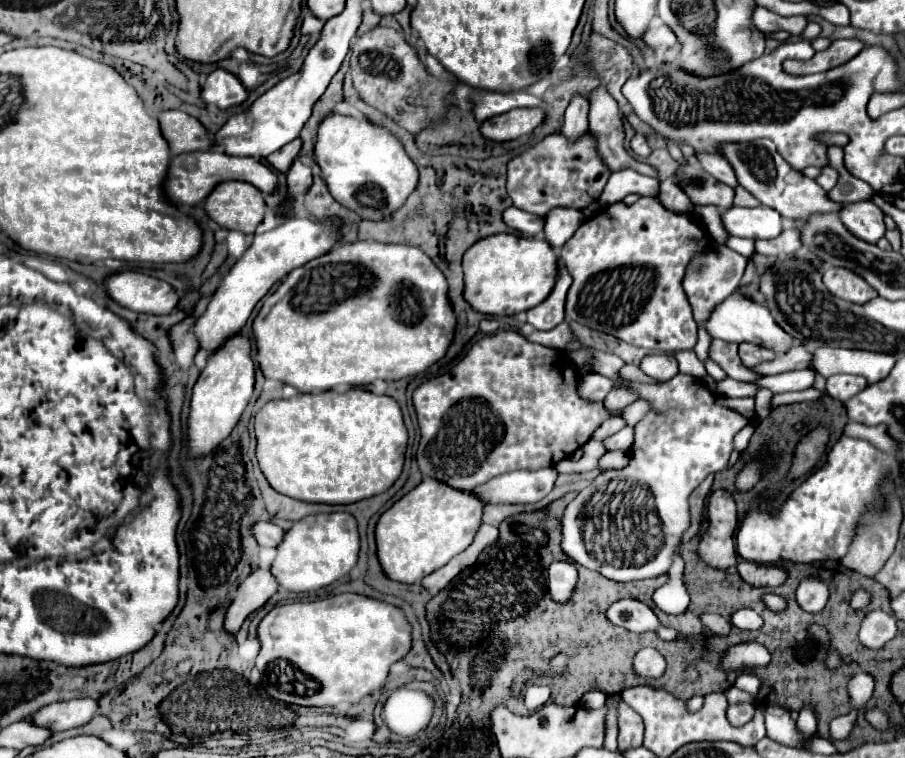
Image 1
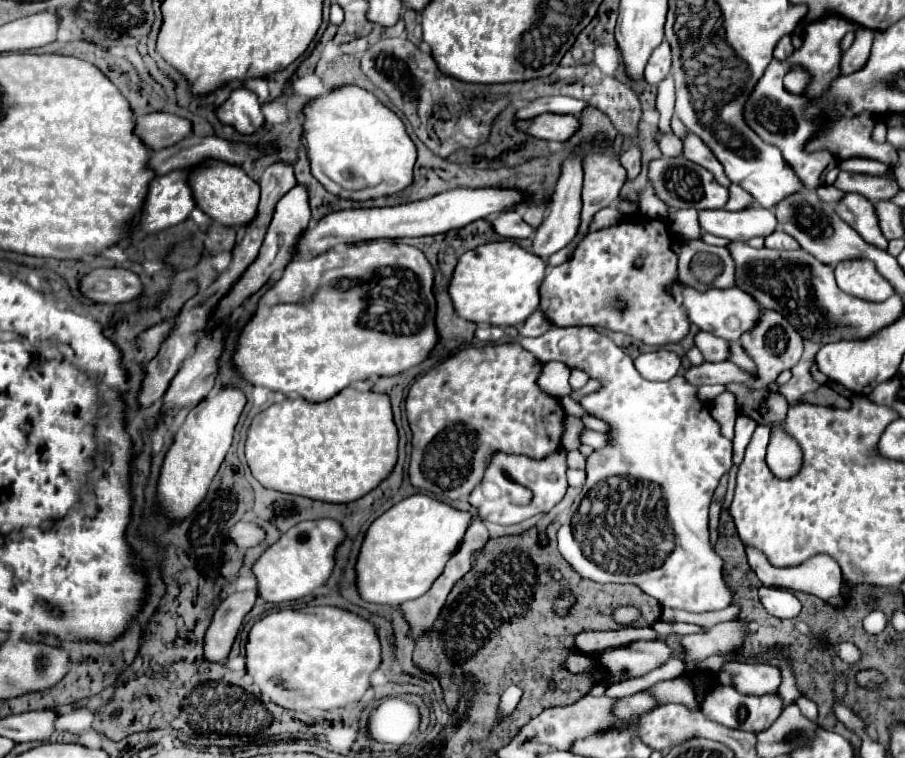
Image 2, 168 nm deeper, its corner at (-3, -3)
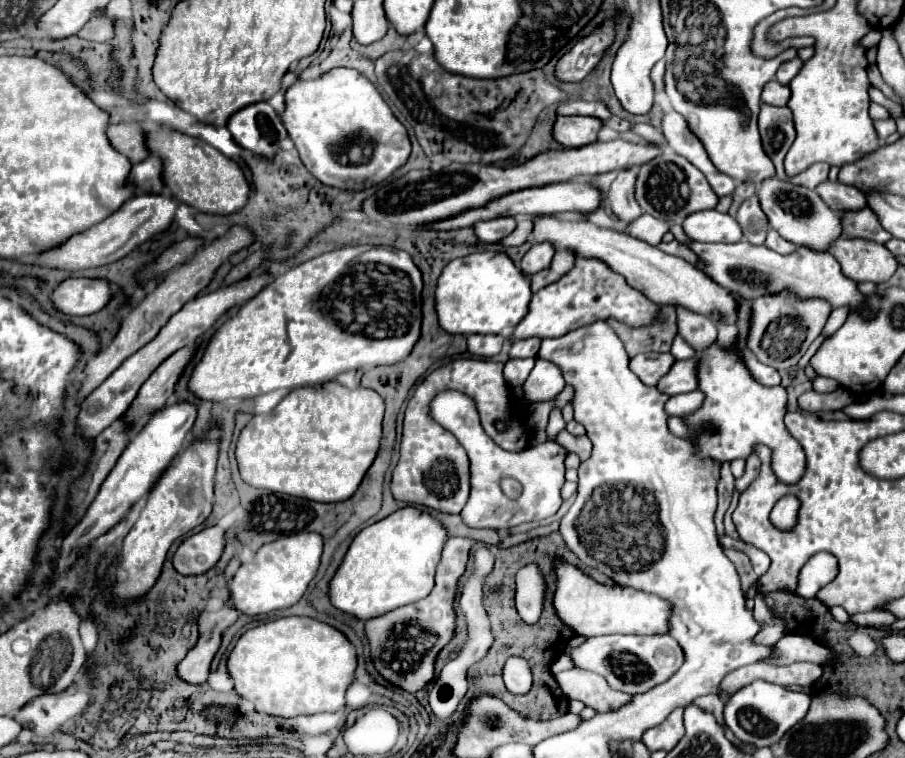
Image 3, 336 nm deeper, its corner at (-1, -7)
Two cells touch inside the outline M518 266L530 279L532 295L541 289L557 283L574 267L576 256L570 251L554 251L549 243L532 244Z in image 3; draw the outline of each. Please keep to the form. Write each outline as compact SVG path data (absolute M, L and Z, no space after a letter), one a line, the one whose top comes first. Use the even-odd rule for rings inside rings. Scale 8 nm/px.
M549 243L532 244L518 267L526 278L531 279L537 272L549 268L554 255L554 248Z
M555 251L555 255L549 268L537 272L530 279L532 295L540 292L541 289L557 283L561 277L565 276L574 267L576 256L570 251Z

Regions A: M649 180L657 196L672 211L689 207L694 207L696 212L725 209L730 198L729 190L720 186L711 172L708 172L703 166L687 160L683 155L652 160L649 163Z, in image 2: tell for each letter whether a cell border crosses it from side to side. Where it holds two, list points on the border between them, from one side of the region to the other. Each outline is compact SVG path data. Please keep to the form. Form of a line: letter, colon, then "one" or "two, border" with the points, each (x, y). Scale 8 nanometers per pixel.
A: one

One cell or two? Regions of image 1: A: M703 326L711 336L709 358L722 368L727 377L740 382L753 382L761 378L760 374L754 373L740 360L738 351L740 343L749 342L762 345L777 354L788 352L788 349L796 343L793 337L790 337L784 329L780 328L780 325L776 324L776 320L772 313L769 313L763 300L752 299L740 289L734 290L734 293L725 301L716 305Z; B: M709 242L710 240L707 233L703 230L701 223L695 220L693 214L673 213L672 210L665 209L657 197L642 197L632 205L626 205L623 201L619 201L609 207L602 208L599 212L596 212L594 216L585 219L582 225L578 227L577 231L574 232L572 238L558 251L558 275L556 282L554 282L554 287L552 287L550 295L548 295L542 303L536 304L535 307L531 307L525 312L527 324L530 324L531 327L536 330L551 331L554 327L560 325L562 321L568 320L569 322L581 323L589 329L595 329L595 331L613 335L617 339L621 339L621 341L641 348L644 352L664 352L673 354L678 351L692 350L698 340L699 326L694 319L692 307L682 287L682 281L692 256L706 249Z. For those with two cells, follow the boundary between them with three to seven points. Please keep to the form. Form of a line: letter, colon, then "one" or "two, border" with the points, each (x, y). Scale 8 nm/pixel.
A: two, border (711, 338), (715, 337), (738, 344)
B: two, border (559, 258), (571, 276), (564, 304), (565, 319)

